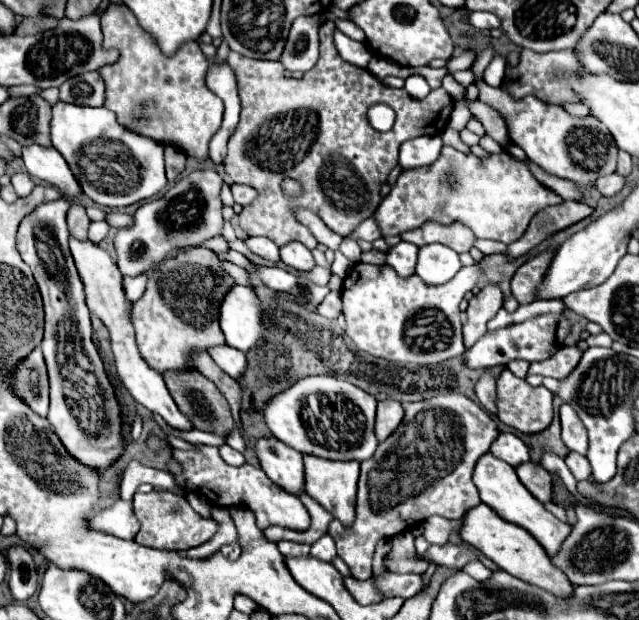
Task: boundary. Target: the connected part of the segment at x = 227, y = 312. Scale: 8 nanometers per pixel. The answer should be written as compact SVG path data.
M234 286L226 294L220 306L220 326L226 344L236 350L248 352L262 342L266 334L266 316L254 290Z

